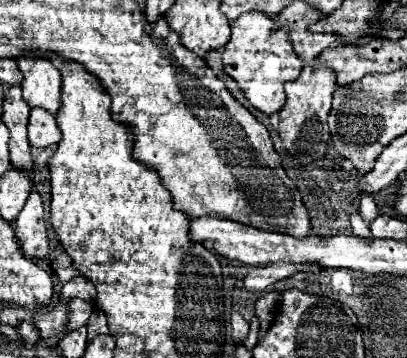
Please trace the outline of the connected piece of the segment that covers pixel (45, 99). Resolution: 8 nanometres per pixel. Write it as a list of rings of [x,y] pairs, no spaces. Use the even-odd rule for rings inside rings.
[[[16,59],[20,71],[24,73],[22,81],[22,97],[30,107],[42,107],[50,113],[56,113],[60,107],[60,87],[62,77],[58,69],[48,59]]]

